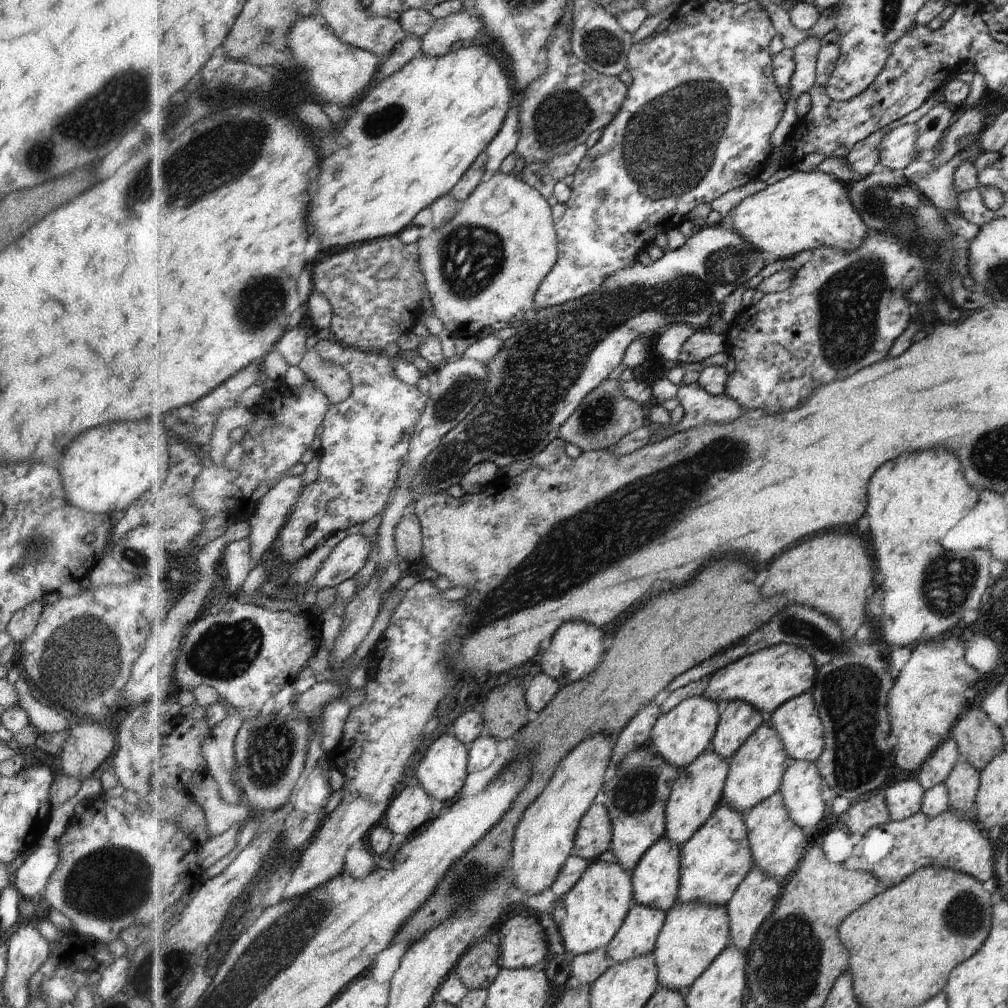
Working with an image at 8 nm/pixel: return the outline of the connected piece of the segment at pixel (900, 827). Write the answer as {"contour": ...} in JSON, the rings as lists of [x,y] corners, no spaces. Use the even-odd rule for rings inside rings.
{"contour":[[[947,808],[943,814],[929,818],[925,813],[917,813],[902,821],[891,821],[880,827],[873,827],[860,841],[855,854],[863,855],[868,866],[859,868],[875,875],[885,890],[901,884],[923,867],[943,867],[969,875],[975,880],[991,878],[991,846],[985,838],[985,831],[979,830],[975,822],[955,818],[955,810]]]}

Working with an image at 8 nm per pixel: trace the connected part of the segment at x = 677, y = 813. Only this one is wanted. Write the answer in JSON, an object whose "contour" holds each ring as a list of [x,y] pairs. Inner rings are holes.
{"contour":[[[713,748],[699,755],[693,763],[681,770],[675,781],[673,791],[666,808],[666,836],[679,846],[683,846],[699,830],[722,802],[726,780],[730,774],[730,761]]]}

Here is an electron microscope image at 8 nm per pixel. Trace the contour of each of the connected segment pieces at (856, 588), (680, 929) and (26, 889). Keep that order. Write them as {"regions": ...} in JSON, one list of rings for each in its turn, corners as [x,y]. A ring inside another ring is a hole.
{"regions":[[[[844,530],[843,532],[827,532],[821,536],[815,536],[811,540],[805,540],[803,544],[783,552],[769,568],[769,580],[761,588],[765,596],[775,596],[781,593],[791,593],[796,596],[796,603],[810,606],[820,610],[823,614],[838,621],[844,630],[845,638],[855,636],[855,632],[861,628],[867,616],[867,600],[875,594],[875,583],[877,583],[877,568],[873,570],[873,562],[869,556],[869,550],[859,536],[859,532]]],[[[677,903],[667,911],[665,927],[658,936],[652,955],[658,964],[660,984],[686,994],[694,982],[731,945],[730,916],[725,907],[711,903]]],[[[58,840],[46,841],[15,870],[11,884],[21,898],[34,899],[41,894],[48,874],[58,862]]]]}

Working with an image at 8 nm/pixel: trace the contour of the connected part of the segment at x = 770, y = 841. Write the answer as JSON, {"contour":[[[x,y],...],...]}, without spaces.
{"contour":[[[776,792],[763,803],[756,804],[743,813],[755,865],[784,885],[802,861],[812,837],[806,837],[803,829],[790,817],[783,792]]]}

